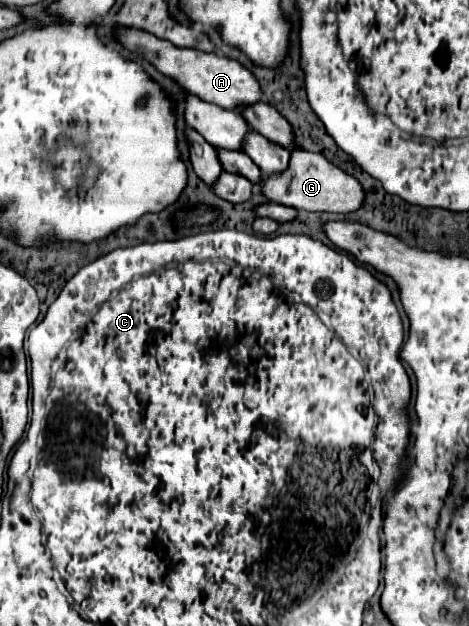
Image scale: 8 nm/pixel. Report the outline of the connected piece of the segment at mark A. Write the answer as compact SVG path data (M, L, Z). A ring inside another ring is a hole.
M118 28L118 38L126 50L142 52L158 68L158 72L174 78L190 94L200 96L200 100L204 102L218 104L220 108L226 108L226 110L236 110L236 108L240 110L244 106L252 106L262 100L262 88L258 80L238 60L230 60L218 54L208 54L194 48L178 48L168 40L160 40L144 30L134 30L134 28Z

